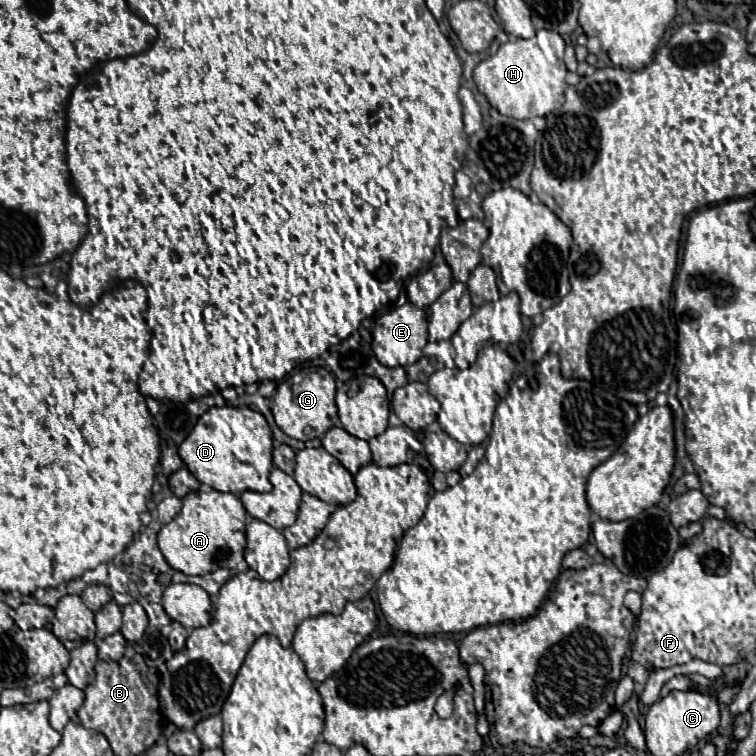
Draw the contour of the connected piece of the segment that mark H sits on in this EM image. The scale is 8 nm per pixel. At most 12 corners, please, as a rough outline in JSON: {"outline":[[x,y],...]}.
{"outline":[[536,35],[500,45],[474,83],[506,117],[532,119],[564,103],[566,47]]}

